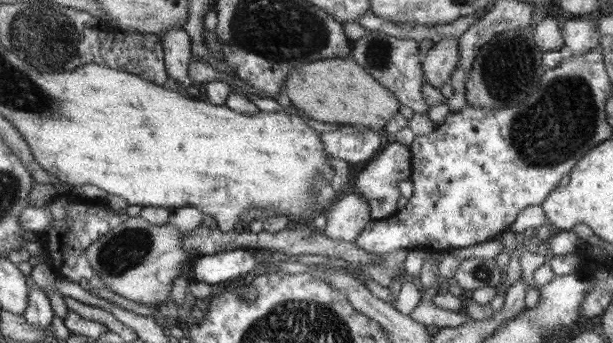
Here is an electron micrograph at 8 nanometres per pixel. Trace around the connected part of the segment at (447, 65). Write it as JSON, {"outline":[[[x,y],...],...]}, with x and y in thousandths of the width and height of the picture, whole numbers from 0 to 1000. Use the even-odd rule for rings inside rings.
{"outline":[[[721,114],[706,128],[705,140],[687,157],[687,192],[695,207],[695,239],[701,251],[719,259],[732,242],[737,213],[750,178],[747,117]]]}

